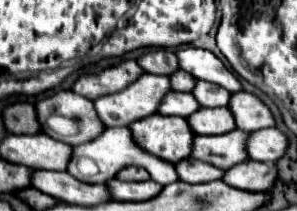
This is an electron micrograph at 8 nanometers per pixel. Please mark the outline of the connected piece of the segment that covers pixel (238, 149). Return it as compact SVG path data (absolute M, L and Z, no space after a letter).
M232 130L220 136L196 136L192 156L208 164L214 164L222 170L232 168L234 164L248 160L246 136L248 134L242 130Z

